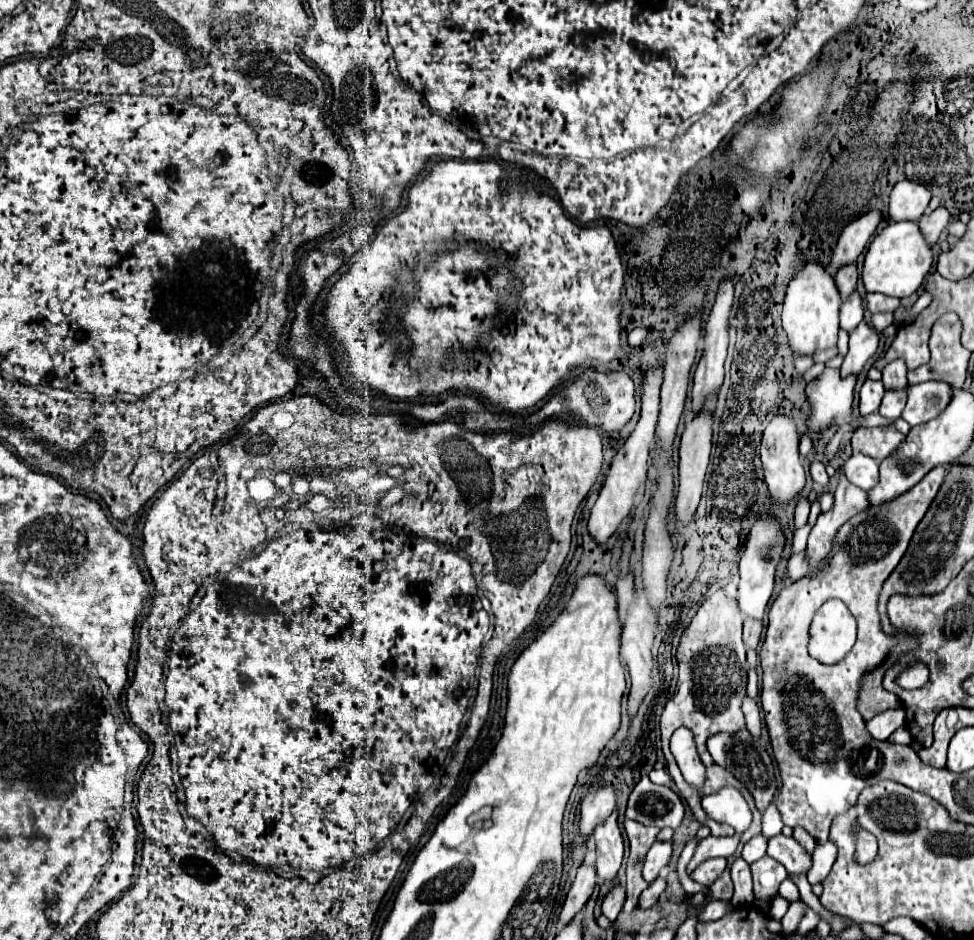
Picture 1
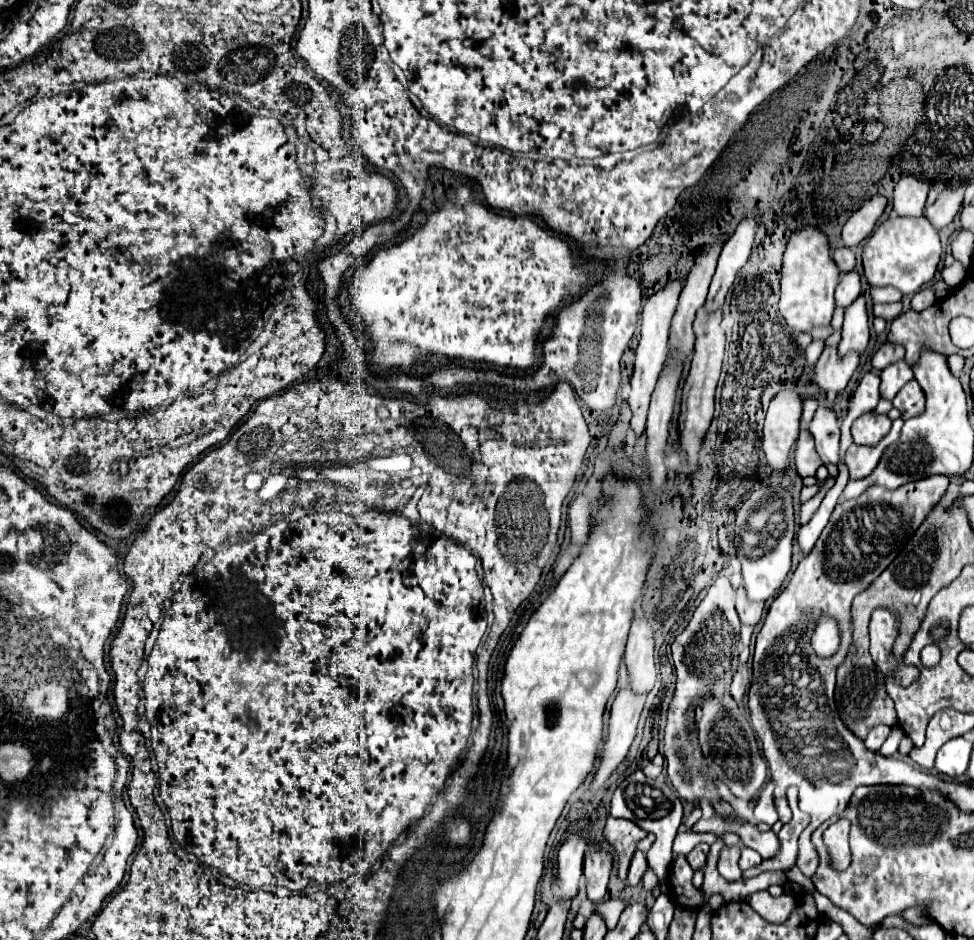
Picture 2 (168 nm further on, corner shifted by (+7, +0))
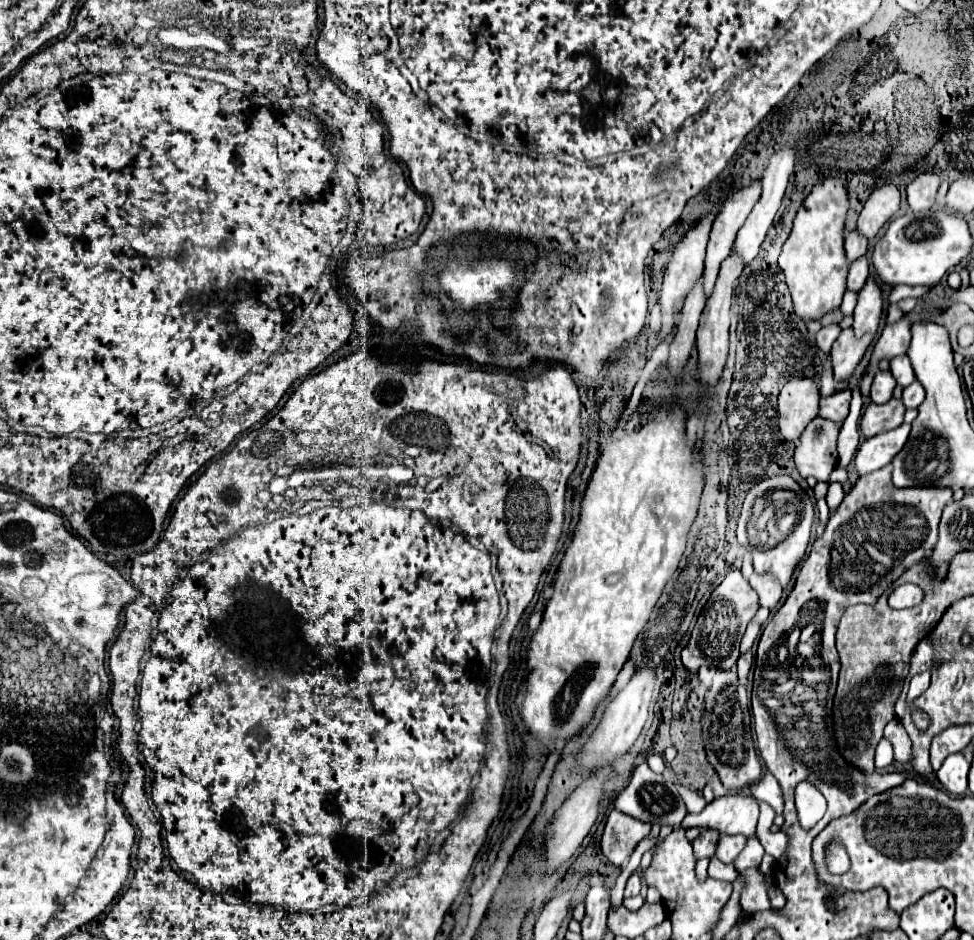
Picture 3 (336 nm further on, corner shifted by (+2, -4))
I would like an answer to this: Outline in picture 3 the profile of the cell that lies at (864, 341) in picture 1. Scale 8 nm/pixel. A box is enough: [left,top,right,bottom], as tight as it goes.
[853,276,883,336]

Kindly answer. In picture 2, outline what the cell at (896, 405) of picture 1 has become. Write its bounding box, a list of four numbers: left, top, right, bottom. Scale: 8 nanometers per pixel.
[880,360,914,400]

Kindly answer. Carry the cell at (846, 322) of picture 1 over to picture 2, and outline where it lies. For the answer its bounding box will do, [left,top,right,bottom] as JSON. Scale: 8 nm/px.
[836,272,860,308]

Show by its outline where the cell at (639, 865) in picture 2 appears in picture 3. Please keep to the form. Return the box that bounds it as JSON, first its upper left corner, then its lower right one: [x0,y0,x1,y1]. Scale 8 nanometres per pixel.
[625,872,641,898]

